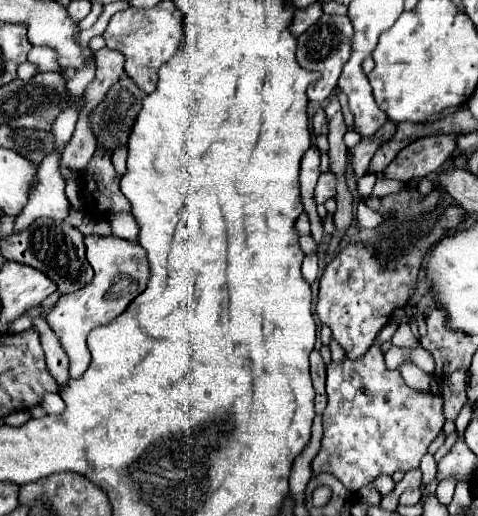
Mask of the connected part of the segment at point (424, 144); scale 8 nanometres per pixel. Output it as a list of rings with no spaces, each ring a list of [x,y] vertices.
[[[436,134],[418,138],[398,152],[398,156],[384,170],[386,178],[414,180],[436,172],[456,150],[458,136],[460,134]]]

